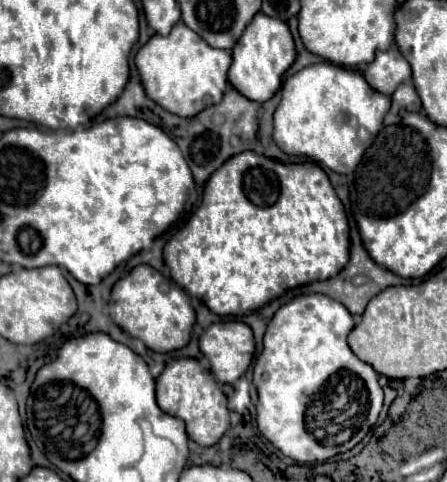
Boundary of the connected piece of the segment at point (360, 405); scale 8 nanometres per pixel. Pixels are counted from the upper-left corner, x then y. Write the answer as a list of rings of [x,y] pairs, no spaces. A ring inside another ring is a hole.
[[[320,293],[292,299],[282,305],[268,323],[264,349],[254,365],[258,393],[257,427],[274,447],[298,463],[326,461],[338,453],[350,451],[364,439],[382,409],[384,393],[378,385],[378,373],[368,363],[360,361],[346,343],[352,327],[354,319],[350,311],[342,303]]]

